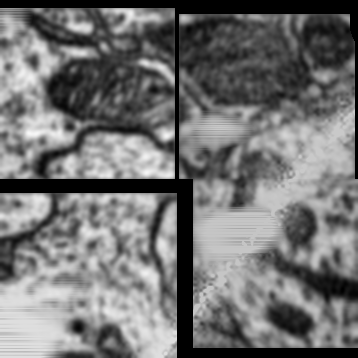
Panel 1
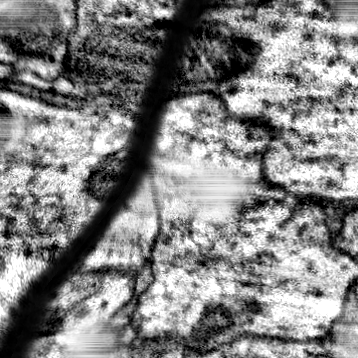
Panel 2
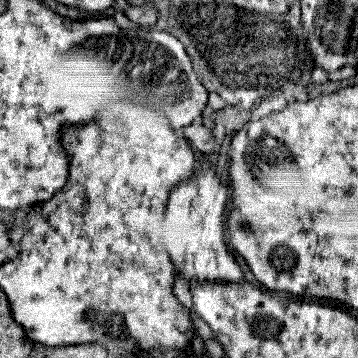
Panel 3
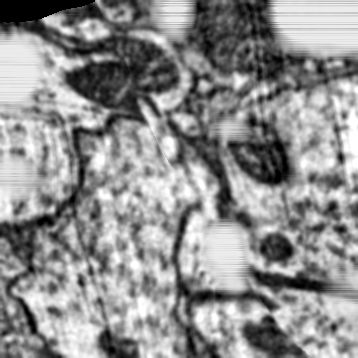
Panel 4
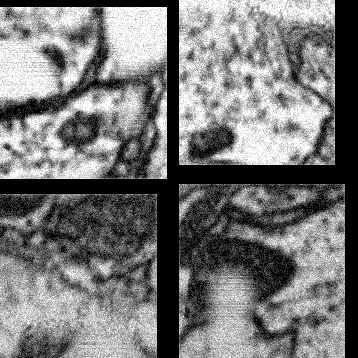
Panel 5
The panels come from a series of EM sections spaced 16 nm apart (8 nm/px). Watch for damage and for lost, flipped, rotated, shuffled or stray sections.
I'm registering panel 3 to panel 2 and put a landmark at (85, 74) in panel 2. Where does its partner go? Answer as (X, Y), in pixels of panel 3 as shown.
(300, 63)

